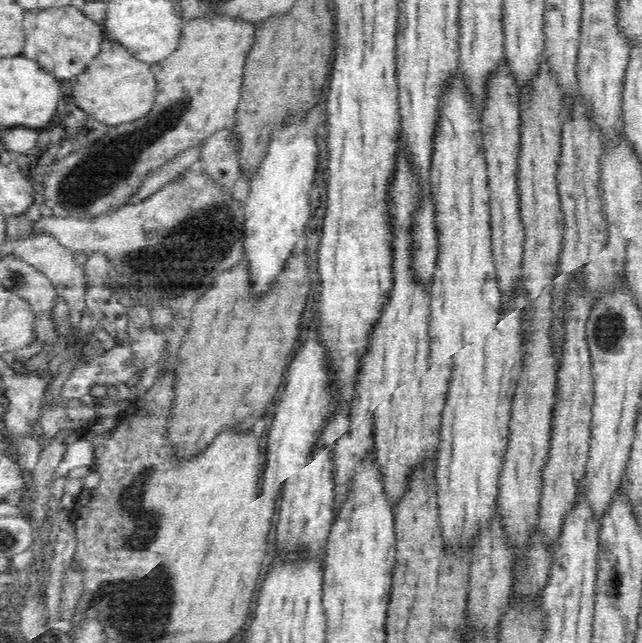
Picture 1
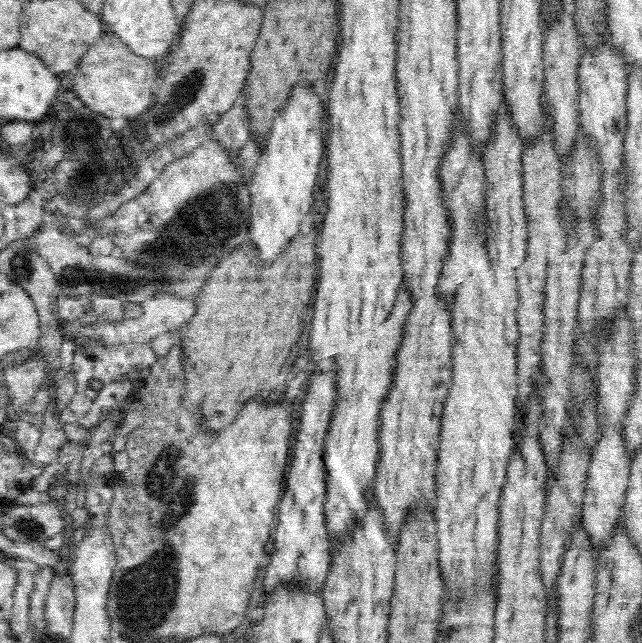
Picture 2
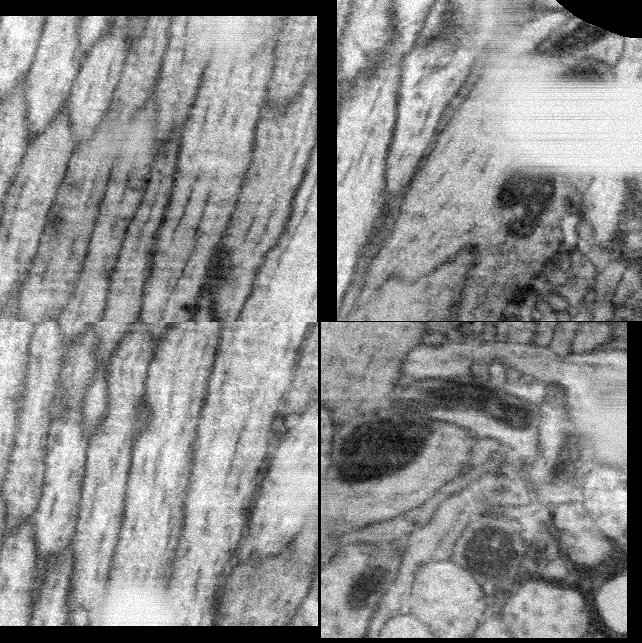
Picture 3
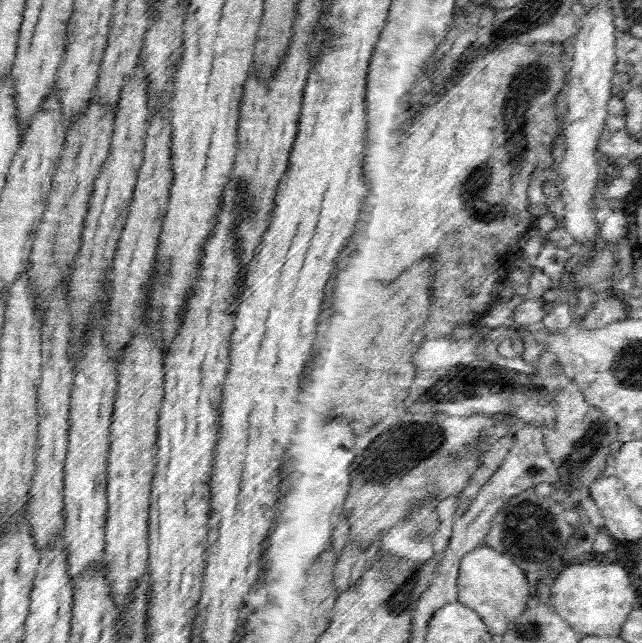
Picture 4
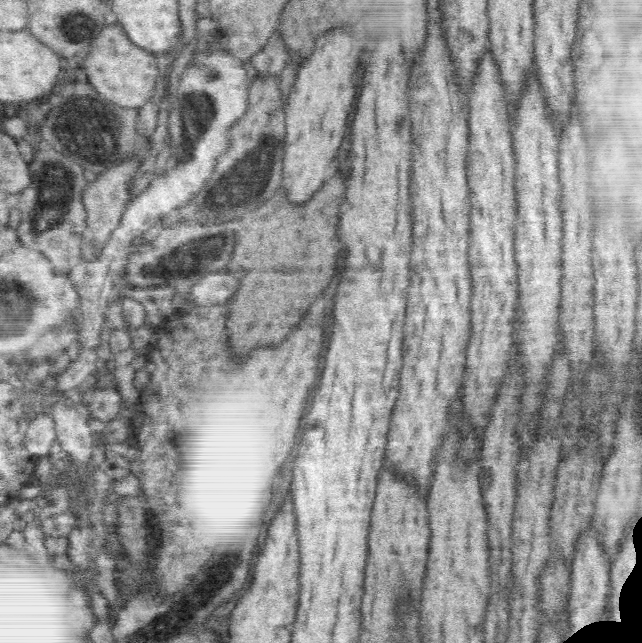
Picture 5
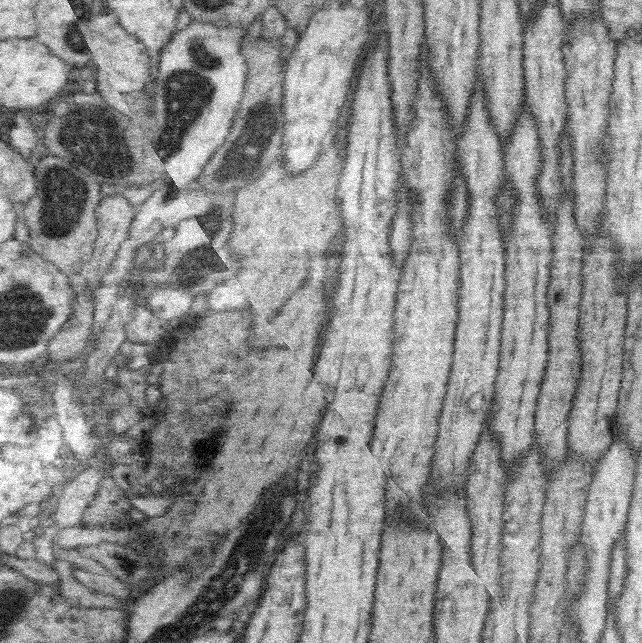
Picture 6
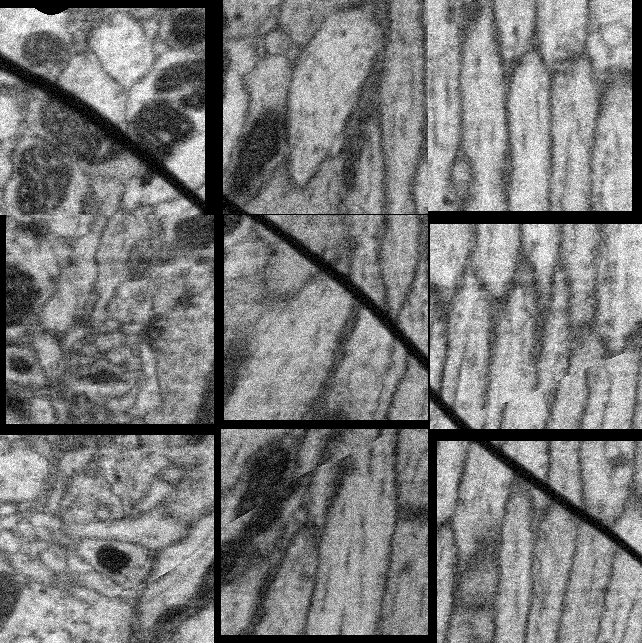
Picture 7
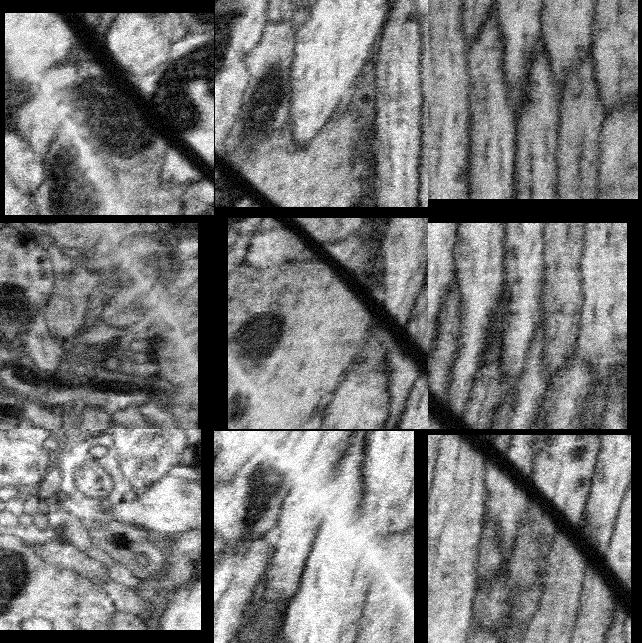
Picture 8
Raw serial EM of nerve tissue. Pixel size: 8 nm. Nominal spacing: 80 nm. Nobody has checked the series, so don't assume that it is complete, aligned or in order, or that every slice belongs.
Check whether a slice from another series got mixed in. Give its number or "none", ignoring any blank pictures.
none

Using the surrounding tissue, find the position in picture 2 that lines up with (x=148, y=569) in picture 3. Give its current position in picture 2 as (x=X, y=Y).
(x=419, y=31)

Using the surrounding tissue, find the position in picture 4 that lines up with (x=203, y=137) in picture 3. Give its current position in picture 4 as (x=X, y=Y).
(x=187, y=140)

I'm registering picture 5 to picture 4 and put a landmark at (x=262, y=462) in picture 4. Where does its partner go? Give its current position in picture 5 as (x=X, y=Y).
(x=363, y=182)

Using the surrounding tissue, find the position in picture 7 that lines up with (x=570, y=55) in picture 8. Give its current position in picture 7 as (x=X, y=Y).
(x=562, y=78)

